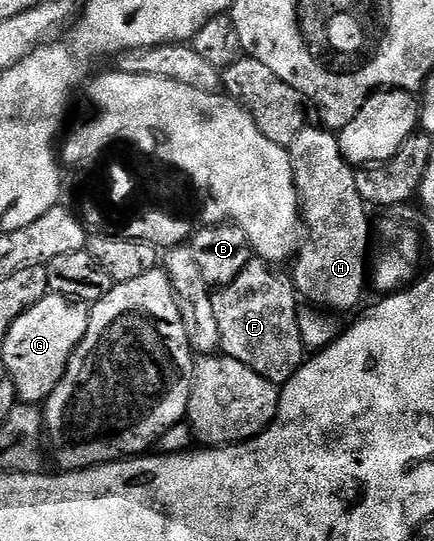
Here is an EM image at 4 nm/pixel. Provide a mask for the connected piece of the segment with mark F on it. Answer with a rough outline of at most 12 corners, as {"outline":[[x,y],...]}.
{"outline":[[255,257],[213,294],[220,350],[269,382],[307,355],[290,274]]}

